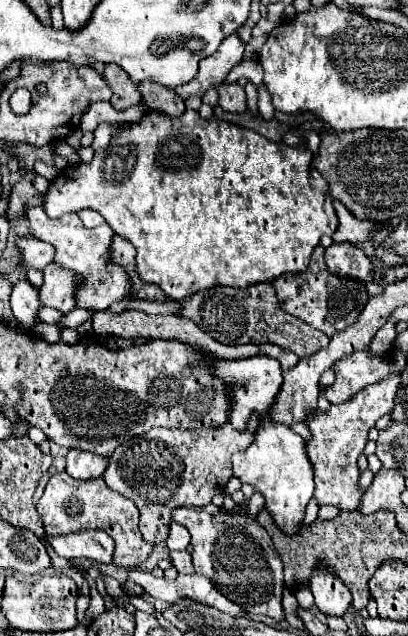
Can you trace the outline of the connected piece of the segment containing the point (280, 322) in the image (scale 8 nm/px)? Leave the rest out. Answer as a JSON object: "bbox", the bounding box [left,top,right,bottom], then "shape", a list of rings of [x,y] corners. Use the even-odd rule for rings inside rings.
{"bbox":[182,283,330,357],"shape":[[[256,283],[246,289],[234,289],[234,287],[212,287],[210,291],[194,293],[186,301],[182,301],[184,309],[182,315],[192,319],[204,333],[214,337],[216,341],[224,345],[264,345],[272,343],[278,347],[284,347],[298,357],[308,357],[318,353],[320,349],[328,347],[330,339],[304,323],[302,319],[296,319],[292,315],[286,315],[276,301],[276,291],[272,283]]]}

